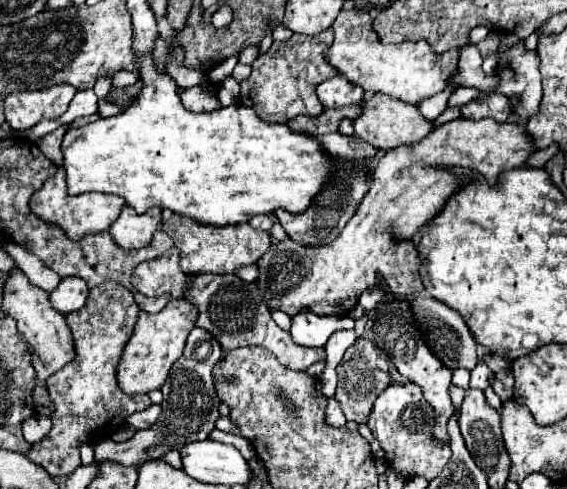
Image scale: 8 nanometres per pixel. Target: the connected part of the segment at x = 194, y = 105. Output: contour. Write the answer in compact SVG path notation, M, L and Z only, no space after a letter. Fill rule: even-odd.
M192 86L192 88L182 90L180 98L182 98L184 108L188 108L192 112L204 112L204 110L220 108L218 98L210 90L202 90L200 86Z

